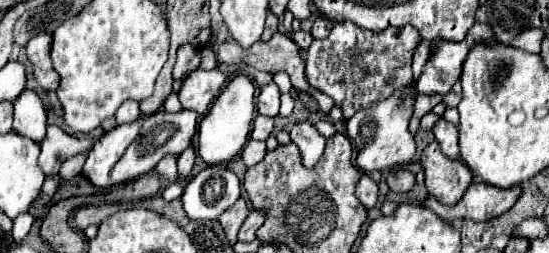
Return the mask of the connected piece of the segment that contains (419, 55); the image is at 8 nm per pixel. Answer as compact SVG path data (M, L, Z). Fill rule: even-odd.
M426 40L418 42L418 46L414 48L414 54L412 54L412 74L414 74L412 84L396 90L386 100L378 100L376 104L372 104L368 108L360 108L346 122L348 138L356 148L356 164L360 170L364 170L364 172L386 170L396 164L408 164L412 160L412 156L416 152L416 144L414 144L414 136L408 130L408 120L412 116L412 108L414 108L414 100L416 100L416 82L422 76L430 58L432 58L430 42L426 42ZM366 118L374 118L374 120L370 122Z

